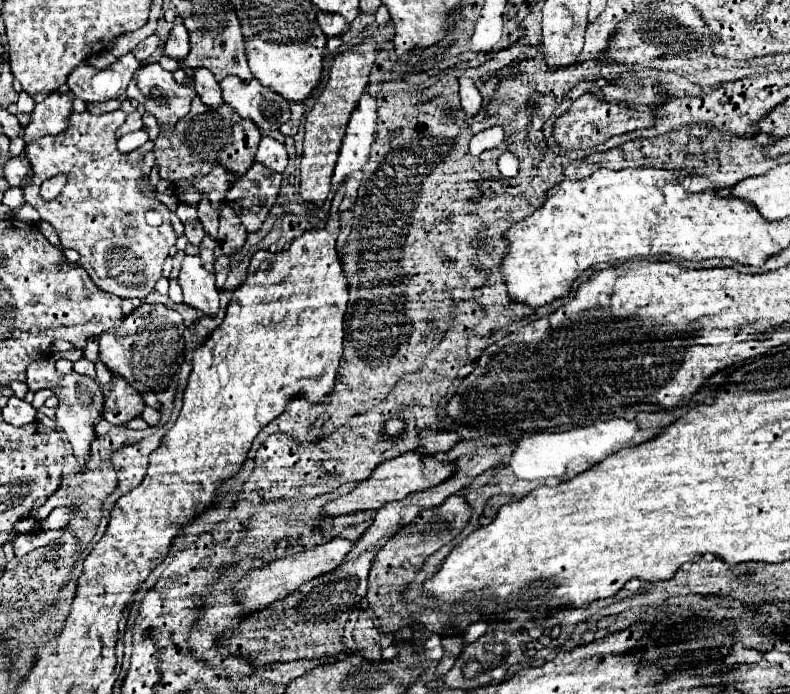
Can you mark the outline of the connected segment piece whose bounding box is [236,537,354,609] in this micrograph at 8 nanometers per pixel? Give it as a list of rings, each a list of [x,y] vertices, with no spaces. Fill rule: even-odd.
[[[336,537],[326,545],[314,547],[312,551],[304,551],[304,553],[292,555],[288,559],[276,559],[274,563],[262,567],[262,569],[254,569],[244,579],[240,579],[238,589],[236,589],[236,597],[244,609],[264,609],[268,603],[274,603],[278,599],[292,595],[300,585],[308,583],[310,579],[334,571],[338,565],[342,565],[346,561],[346,555],[350,553],[352,547],[354,547],[354,541]]]

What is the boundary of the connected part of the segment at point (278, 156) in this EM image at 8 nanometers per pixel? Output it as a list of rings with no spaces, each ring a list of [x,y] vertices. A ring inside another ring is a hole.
[[[264,137],[260,141],[258,153],[256,153],[256,161],[262,163],[264,167],[276,171],[276,173],[284,173],[284,169],[288,165],[288,153],[286,153],[284,143],[278,143],[276,139]]]

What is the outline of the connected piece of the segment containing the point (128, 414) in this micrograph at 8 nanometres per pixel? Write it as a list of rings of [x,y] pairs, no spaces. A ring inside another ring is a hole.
[[[116,375],[112,379],[114,389],[104,389],[104,419],[112,425],[126,425],[130,419],[142,415],[146,403],[134,387],[128,387],[128,383],[124,383],[124,379],[116,379]]]

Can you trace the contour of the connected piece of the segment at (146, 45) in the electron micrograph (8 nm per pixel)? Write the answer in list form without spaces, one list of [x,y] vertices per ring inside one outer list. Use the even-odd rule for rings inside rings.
[[[154,33],[154,35],[146,37],[142,43],[138,43],[138,45],[132,49],[132,53],[136,55],[138,61],[144,61],[144,59],[148,59],[158,47],[160,47],[160,37]]]

